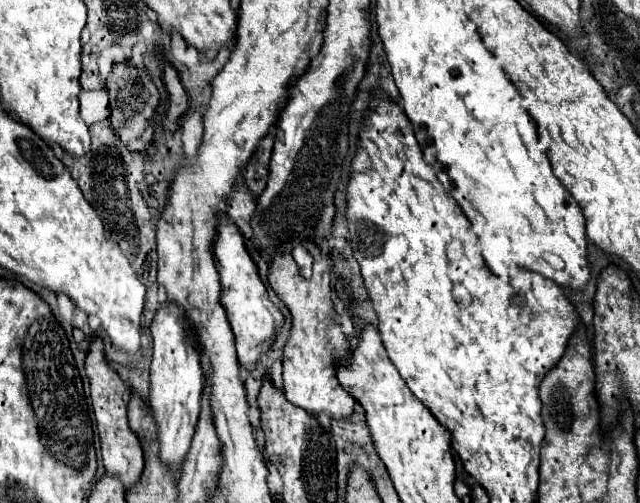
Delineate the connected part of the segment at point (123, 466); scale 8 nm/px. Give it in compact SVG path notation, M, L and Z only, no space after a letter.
M97 335L89 343L85 369L87 369L87 377L89 377L89 385L91 385L91 401L93 401L97 429L99 429L99 437L101 437L101 453L103 453L105 471L109 475L119 475L123 485L131 487L135 481L139 481L139 475L143 471L143 451L141 451L141 443L139 443L137 435L129 427L127 403L123 399L125 383L121 381L117 371L111 369L111 365L107 363L105 351L103 351L103 341Z

